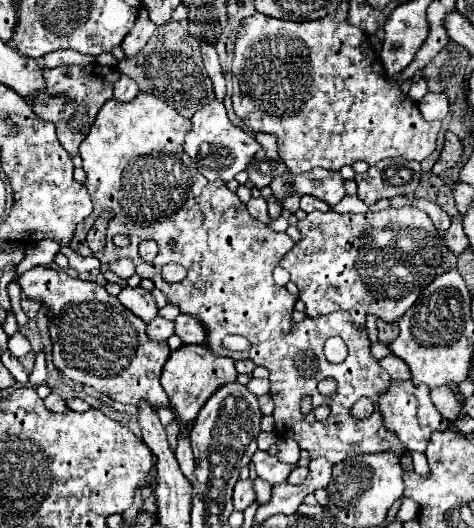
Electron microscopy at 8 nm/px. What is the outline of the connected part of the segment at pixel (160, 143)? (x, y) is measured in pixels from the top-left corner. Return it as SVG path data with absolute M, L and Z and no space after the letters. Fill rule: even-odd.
M138 93L134 101L130 103L120 103L116 99L110 99L104 103L104 109L100 109L90 133L86 135L86 139L80 143L80 157L82 157L82 169L86 171L86 189L92 197L94 203L94 211L76 227L74 237L70 241L70 247L84 257L96 257L100 259L100 263L114 263L118 259L132 259L136 265L136 273L142 279L150 279L154 281L156 289L160 289L168 303L176 305L180 309L180 313L192 315L196 317L204 329L206 329L206 341L204 347L208 351L212 351L214 355L224 355L230 359L250 359L254 361L254 365L266 367L270 371L270 397L276 403L274 409L274 433L280 439L294 439L300 449L306 449L310 453L310 457L326 457L330 463L340 463L348 457L354 455L366 455L366 453L386 453L386 451L394 451L398 455L402 455L406 449L400 443L400 439L396 435L392 435L390 431L386 431L384 423L382 423L382 415L378 411L378 399L382 393L388 391L392 379L388 377L388 373L384 373L384 369L380 369L380 363L370 355L370 341L366 335L366 329L356 329L352 325L352 319L348 313L344 313L344 325L340 325L340 311L334 311L332 315L326 317L318 317L318 319L304 319L300 323L292 321L292 311L294 311L294 303L296 297L290 295L286 291L286 287L276 287L274 279L272 279L272 269L278 265L278 261L294 247L294 241L286 235L286 233L276 233L272 229L268 229L264 223L260 223L258 219L254 219L248 211L246 205L238 199L238 195L234 191L230 191L226 187L226 183L222 179L214 179L208 181L192 163L192 159L184 153L184 137L190 131L192 123L184 117L180 117L172 107L168 107L164 101L156 99L154 95L148 93ZM110 209L114 213L112 221L108 223L108 239L106 239L106 247L104 251L92 253L86 245L86 235L90 231L90 227L94 225L94 221L100 217L102 211ZM120 233L126 235L130 239L128 247L116 247L112 243L112 237ZM144 239L152 239L158 243L158 255L152 263L144 263L140 261L138 255L138 245ZM166 263L178 263L182 267L186 267L188 275L184 281L180 283L164 283L160 277L160 269ZM318 325L322 327L330 327L332 333L328 335L320 335ZM228 333L238 333L244 335L246 339L250 339L252 349L248 353L232 353L222 349L222 337ZM328 337L342 337L346 341L348 347L348 357L346 361L332 365L324 359L324 341ZM332 377L338 383L336 395L330 397L322 397L316 389L320 379ZM310 395L312 397L312 411L304 417L300 411L300 403L302 397ZM360 397L370 397L374 401L374 413L368 419L356 419L352 415L352 405L360 399ZM322 403L328 403L332 413L328 417L328 421L320 423L314 419L314 409Z

